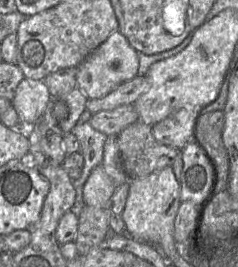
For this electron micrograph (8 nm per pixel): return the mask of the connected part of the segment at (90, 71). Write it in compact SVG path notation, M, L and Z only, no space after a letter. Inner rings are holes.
M117 30L77 67L77 88L82 90L88 99L99 99L138 76L138 70L139 53Z

